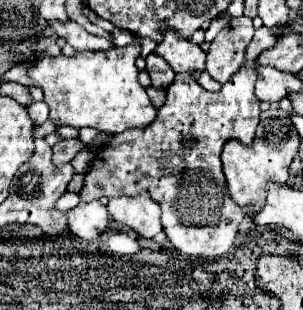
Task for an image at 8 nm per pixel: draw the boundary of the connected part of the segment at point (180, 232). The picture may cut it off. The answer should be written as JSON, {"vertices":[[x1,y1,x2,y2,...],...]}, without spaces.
{"vertices":[[266,27,256,29,254,39,246,49,242,69,216,93,206,91,190,73,178,73,166,89,166,103,158,109,150,127,134,127,132,131,112,135,110,143,98,149,94,163,86,173,80,197,84,201,100,197,132,197,146,189,162,207,164,231,180,253,202,259,228,257,236,245,220,249,220,231,210,225,220,217,220,183,226,183,224,173,220,173,220,151,228,139,252,144,260,121,260,101,254,95,254,59,264,49,274,47,274,43,272,31]]}

